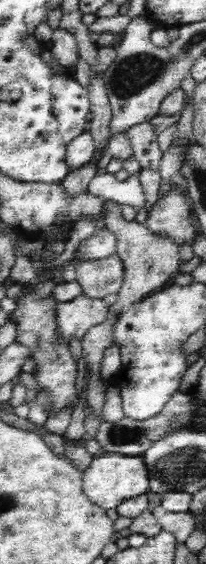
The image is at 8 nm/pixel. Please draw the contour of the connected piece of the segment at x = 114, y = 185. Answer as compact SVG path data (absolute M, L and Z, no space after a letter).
M99 171L92 178L86 192L103 201L114 201L121 205L134 207L136 213L144 208L144 191L140 180L140 171L130 174L124 181L118 181L113 174Z

